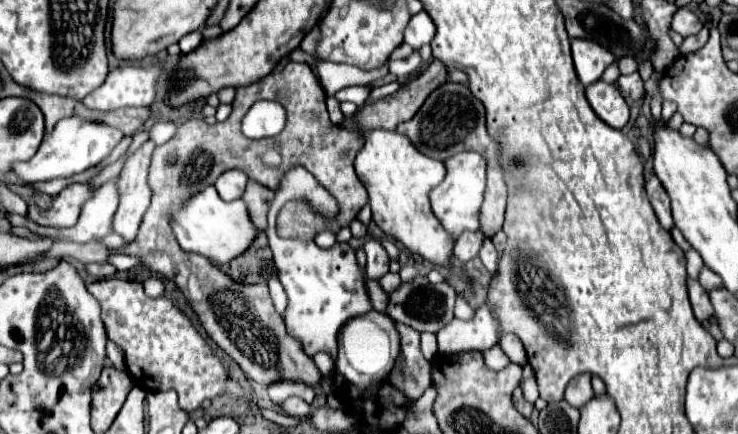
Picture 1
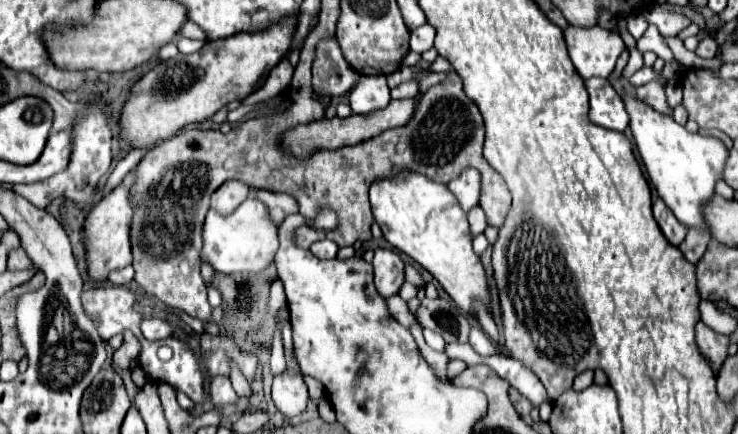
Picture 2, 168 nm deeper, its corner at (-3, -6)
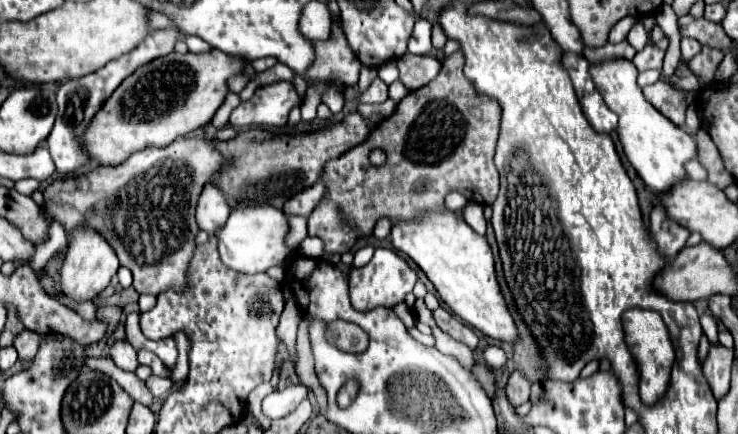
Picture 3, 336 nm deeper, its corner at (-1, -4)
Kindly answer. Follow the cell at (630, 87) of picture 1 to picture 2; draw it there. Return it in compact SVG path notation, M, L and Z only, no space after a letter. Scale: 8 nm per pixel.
M647 82L639 88L635 88L635 96L645 102L647 106L651 106L655 112L661 112L661 114L671 114L671 108L667 106L667 100L665 100L665 88L659 84L659 82Z

